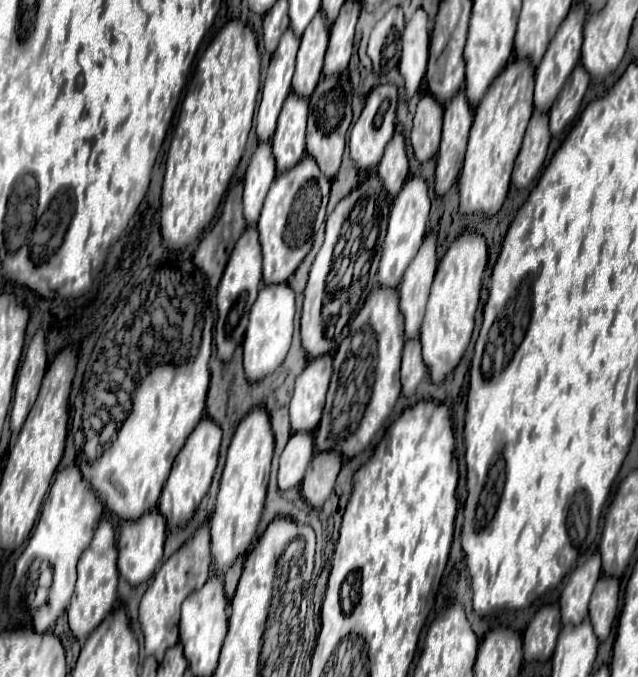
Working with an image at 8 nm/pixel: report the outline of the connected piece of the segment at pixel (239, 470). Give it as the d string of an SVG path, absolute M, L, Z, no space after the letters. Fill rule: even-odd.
M253 407L233 433L219 483L215 511L211 515L211 555L217 571L225 571L237 555L245 555L255 537L267 493L273 445L275 439L265 407Z

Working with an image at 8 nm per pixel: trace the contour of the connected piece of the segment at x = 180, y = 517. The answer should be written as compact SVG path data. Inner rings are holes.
M203 417L203 421L199 421L199 425L193 429L191 437L187 437L183 449L179 451L179 457L175 457L175 465L171 467L171 473L165 481L161 497L159 497L159 511L165 515L165 519L169 521L171 527L185 523L193 515L193 511L197 509L201 499L205 497L205 493L211 485L215 467L217 467L219 443L221 443L219 425L215 425L209 417Z

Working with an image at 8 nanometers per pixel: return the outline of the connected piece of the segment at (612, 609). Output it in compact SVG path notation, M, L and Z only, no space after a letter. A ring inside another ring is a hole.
M601 575L595 585L595 593L591 595L589 601L589 617L599 641L607 639L607 635L611 633L611 625L617 615L619 601L617 597L619 597L619 579Z

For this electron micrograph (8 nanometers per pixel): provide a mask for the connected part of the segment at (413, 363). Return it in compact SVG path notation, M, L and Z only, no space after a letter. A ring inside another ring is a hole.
M407 339L403 347L403 363L401 363L401 381L403 381L403 393L411 395L419 381L425 377L425 363L421 361L421 345L419 339Z

